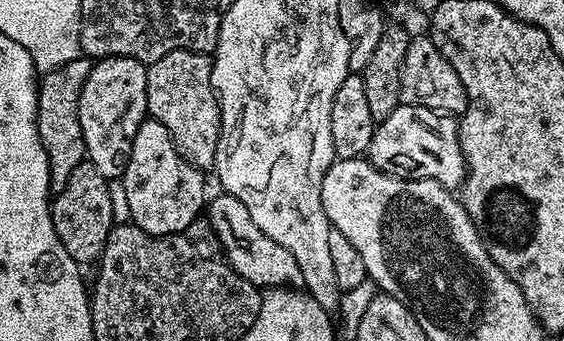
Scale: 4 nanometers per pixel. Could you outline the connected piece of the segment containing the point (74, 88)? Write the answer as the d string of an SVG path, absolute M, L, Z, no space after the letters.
M84 55L76 57L71 59L71 63L63 63L63 67L44 74L37 87L37 130L43 151L47 151L49 192L53 195L63 191L71 171L75 171L75 167L79 167L87 157L83 127L79 127L79 95L93 67L94 62L90 58Z

